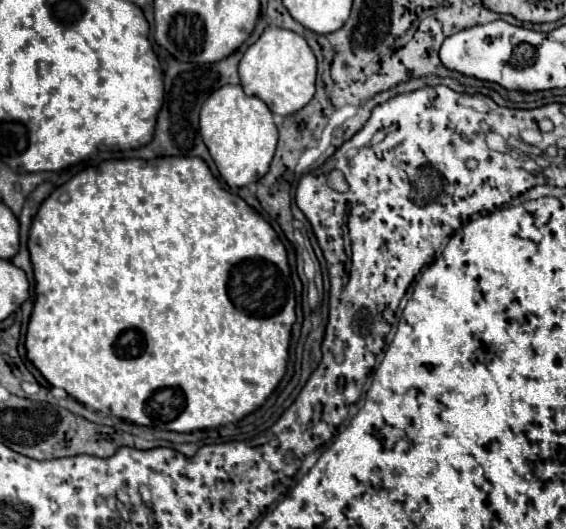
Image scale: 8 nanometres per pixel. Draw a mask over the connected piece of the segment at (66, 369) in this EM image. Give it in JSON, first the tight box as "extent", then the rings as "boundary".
{"extent":[25,157,297,433],"boundary":[[[159,157],[149,161],[115,159],[81,171],[41,203],[29,231],[29,253],[37,295],[25,337],[27,357],[53,387],[65,389],[73,399],[95,411],[135,425],[177,433],[213,429],[237,423],[259,409],[287,371],[289,337],[295,323],[297,301],[285,247],[275,229],[239,195],[225,191],[209,171],[207,163],[199,157]]]}

